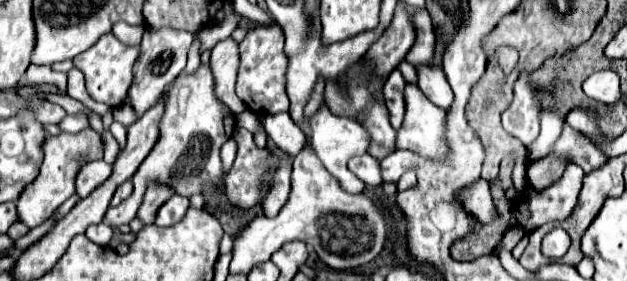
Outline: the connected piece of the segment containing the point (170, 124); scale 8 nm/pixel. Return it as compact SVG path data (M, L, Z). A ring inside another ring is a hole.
M201 65L199 71L193 75L181 73L167 91L167 107L161 119L161 137L159 143L153 147L151 155L141 163L139 171L133 175L133 193L121 205L109 207L103 221L113 229L119 231L121 225L129 223L141 203L143 191L147 187L147 179L159 179L171 187L175 187L177 195L191 197L201 193L203 181L217 179L221 175L221 159L219 147L229 139L229 131L235 131L235 117L227 105L223 105L213 95L213 75L209 65Z

